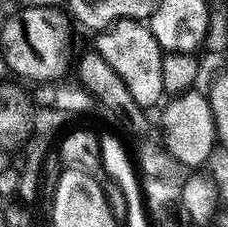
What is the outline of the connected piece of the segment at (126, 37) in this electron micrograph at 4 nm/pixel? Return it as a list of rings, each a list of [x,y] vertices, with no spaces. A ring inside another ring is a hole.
[[[125,18],[97,31],[95,38],[98,39],[92,44],[93,49],[104,58],[116,75],[120,76],[125,87],[132,92],[136,104],[143,108],[151,108],[150,106],[154,105],[157,107],[166,94],[164,79],[160,73],[160,60],[164,51],[156,36],[152,36],[149,25],[136,18]]]

